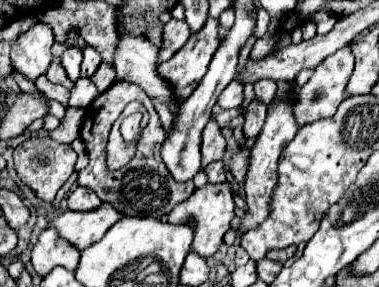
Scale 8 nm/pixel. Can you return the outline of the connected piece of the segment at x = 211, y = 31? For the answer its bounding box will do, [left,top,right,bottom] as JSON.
[158,18,218,104]

